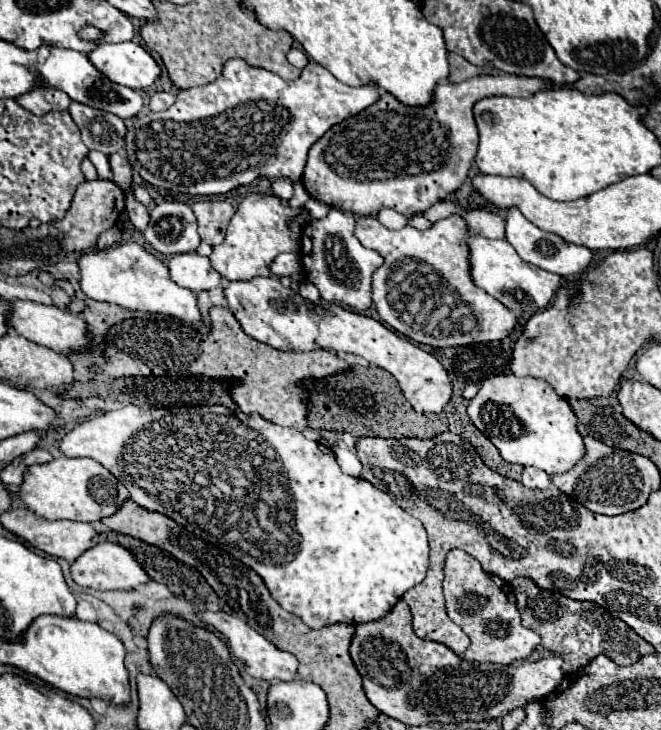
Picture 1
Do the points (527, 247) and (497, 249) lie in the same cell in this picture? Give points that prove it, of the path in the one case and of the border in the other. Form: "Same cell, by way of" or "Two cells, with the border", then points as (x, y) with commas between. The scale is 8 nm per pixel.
Two cells, with the border (505, 239), (514, 247), (514, 250), (516, 250), (518, 256), (524, 262), (568, 279)

